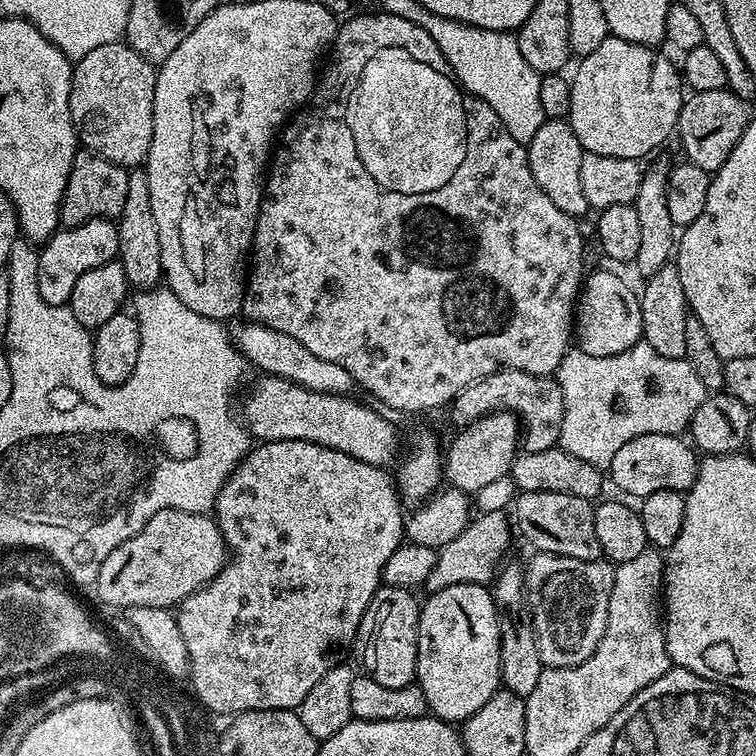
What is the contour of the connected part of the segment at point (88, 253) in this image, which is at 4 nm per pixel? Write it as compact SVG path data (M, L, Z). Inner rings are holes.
M94 218L73 228L61 227L49 240L43 241L38 258L38 294L42 294L50 306L67 304L70 294L74 294L74 285L86 270L94 270L94 266L119 257L116 225L117 221L112 218Z

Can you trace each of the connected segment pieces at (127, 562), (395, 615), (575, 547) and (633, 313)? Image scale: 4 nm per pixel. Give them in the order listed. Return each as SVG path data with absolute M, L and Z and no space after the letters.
M177 508L158 510L158 514L154 514L154 518L150 518L150 522L146 522L138 534L134 534L134 538L126 538L126 542L110 550L110 558L106 558L106 562L102 562L102 570L98 570L94 591L100 595L102 603L112 608L127 610L138 606L154 606L175 609L190 594L211 582L224 569L229 556L228 545L211 515Z
M384 584L374 594L370 606L360 623L356 635L360 664L374 682L391 688L401 688L413 683L416 678L416 655L418 654L418 622L421 601L412 597L406 588Z
M520 492L514 501L514 524L533 544L536 552L549 552L555 556L599 560L598 533L594 531L594 504L566 493Z
M589 271L582 281L580 295L574 309L574 344L579 351L606 358L630 350L630 346L641 343L644 334L642 310L637 289L632 289L620 276L612 272Z

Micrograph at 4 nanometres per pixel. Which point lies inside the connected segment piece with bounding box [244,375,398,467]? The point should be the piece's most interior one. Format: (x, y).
(276, 410)

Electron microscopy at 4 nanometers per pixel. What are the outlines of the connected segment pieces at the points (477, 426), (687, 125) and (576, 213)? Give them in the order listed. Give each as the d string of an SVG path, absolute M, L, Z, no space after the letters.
M490 412L461 427L459 431L460 433L453 438L452 445L449 448L447 445L446 455L442 460L442 472L451 487L469 494L475 494L482 490L482 486L511 473L512 463L515 462L518 449L522 444L522 425L515 414L512 412Z
M728 88L692 92L680 108L678 137L684 147L687 163L698 166L703 172L715 174L730 158L738 138L746 130L750 119L749 105Z
M545 119L542 126L538 126L538 134L526 146L528 150L528 165L534 174L534 182L542 186L542 194L562 210L562 214L573 218L580 218L583 212L589 211L586 194L582 190L582 158L584 148L578 142L571 123L567 119Z

